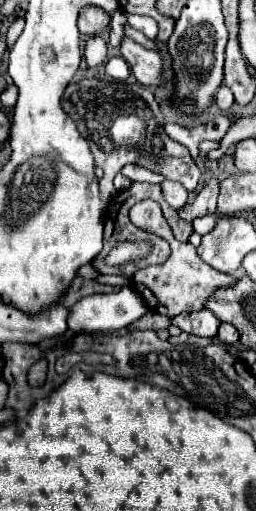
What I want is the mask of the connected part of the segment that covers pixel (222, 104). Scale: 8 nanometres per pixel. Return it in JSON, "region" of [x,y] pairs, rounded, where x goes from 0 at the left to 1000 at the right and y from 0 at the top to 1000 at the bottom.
{"region":[[[859,168],[852,180],[844,180],[844,192],[836,192],[836,204],[844,204],[859,215],[891,215],[891,211],[914,204],[906,180],[898,180],[883,168]]]}

